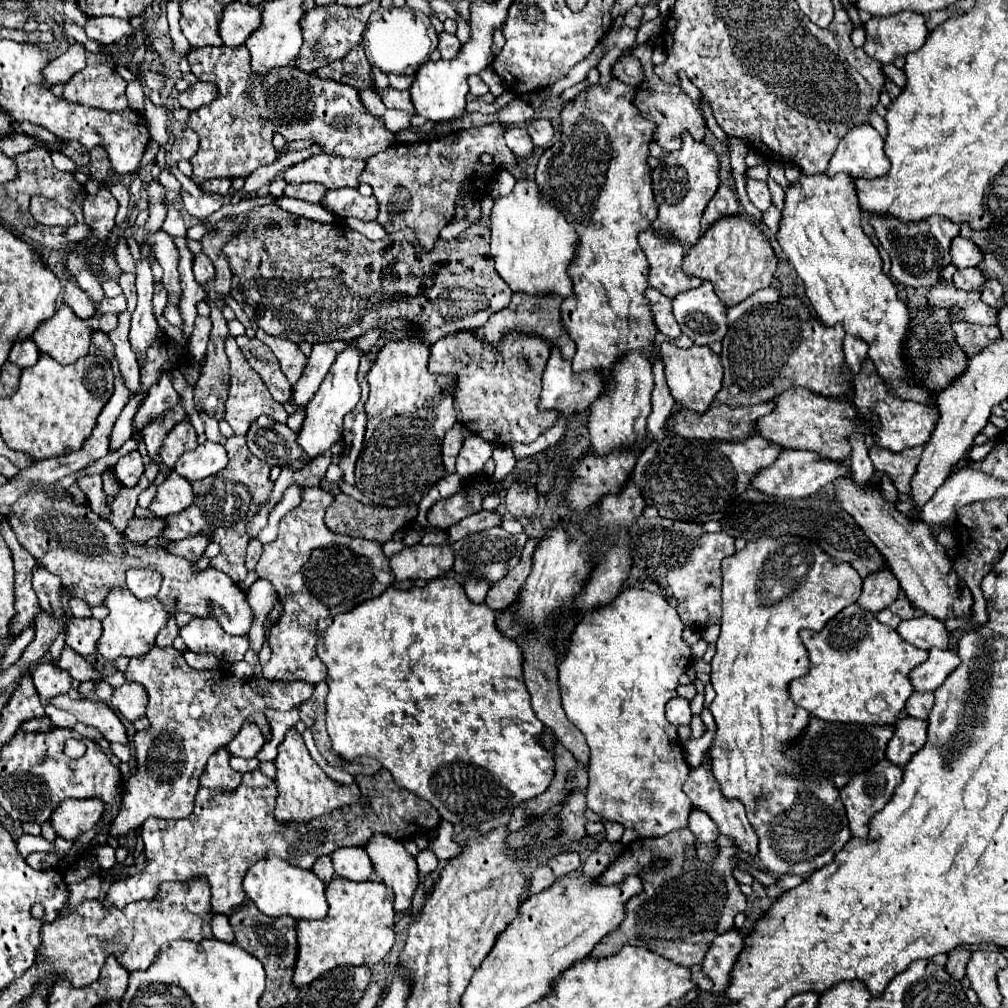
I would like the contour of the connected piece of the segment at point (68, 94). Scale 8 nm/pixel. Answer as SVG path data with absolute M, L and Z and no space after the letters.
M114 65L84 67L66 85L62 99L102 111L122 111L128 107L126 81L114 69Z

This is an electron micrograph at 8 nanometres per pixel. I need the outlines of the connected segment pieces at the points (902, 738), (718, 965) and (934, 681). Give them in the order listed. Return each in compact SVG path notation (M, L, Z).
M910 715L902 717L896 723L894 737L888 743L886 757L890 759L890 763L894 763L896 767L906 767L912 755L920 751L922 745L926 743L926 727L928 727L926 721L914 719Z
M732 927L720 933L718 939L714 939L714 943L710 945L710 951L704 957L702 971L714 981L712 993L722 993L730 983L730 971L742 951L744 939L746 935L738 927Z
M932 649L930 657L912 669L910 673L910 683L914 691L918 693L932 693L936 687L942 685L942 681L960 665L960 657L954 651L942 651L942 649Z

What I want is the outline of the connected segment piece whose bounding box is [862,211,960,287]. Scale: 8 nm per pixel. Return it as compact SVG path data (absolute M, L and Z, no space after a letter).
M862 211L862 215L870 221L878 241L890 255L892 259L890 275L898 283L906 287L932 287L934 283L940 281L938 277L940 269L950 265L950 253L948 253L950 241L960 233L958 223L950 223L948 219L942 219L938 215L932 215L918 223L904 223L902 219L896 219L894 215L876 215L866 211Z

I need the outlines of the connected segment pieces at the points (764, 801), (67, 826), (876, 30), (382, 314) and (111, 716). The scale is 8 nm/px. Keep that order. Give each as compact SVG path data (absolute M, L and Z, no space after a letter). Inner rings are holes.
M766 535L750 541L742 551L736 551L722 561L722 573L722 633L716 641L716 655L712 659L712 687L716 697L710 711L718 725L710 747L712 773L718 779L724 797L740 799L744 803L748 819L760 837L760 863L778 875L806 875L814 869L822 869L834 859L834 855L848 843L850 829L838 789L828 779L802 775L782 753L782 747L802 733L802 727L806 727L810 717L802 707L788 699L788 683L806 675L810 665L798 631L821 631L838 611L854 605L862 593L862 577L854 567L840 569L826 551L820 551L818 545L808 545L808 539L798 535ZM774 563L810 563L810 567L806 567L804 577L800 577L782 599L760 599L758 585L770 571L774 573Z
M68 799L58 807L58 811L52 815L50 823L58 837L66 841L76 841L82 833L94 829L94 825L102 817L102 803L98 799Z
M902 11L898 15L872 17L864 23L866 43L864 51L882 65L894 63L896 57L906 57L918 51L928 37L926 17L914 11Z
M262 205L262 207L254 207L246 213L240 213L234 217L234 223L240 225L238 235L234 235L222 249L222 253L226 255L230 269L232 269L232 297L242 305L242 309L246 311L246 315L250 317L250 321L264 329L268 335L278 335L284 339L290 339L294 343L320 343L326 339L342 339L342 341L352 341L372 329L378 329L382 335L386 333L388 337L406 337L406 335L420 335L422 341L426 341L428 345L436 343L438 339L458 333L458 331L474 331L478 327L482 327L490 315L494 315L496 311L502 311L508 307L510 299L512 299L512 291L506 287L506 283L502 283L500 275L494 269L494 259L490 257L490 229L484 223L474 223L468 229L464 229L458 237L444 241L438 239L434 249L430 253L422 251L416 243L416 239L406 233L406 231L396 231L386 235L386 239L382 241L370 241L366 239L362 233L350 229L344 221L334 221L334 223L318 223L312 219L306 219L302 215L290 213L280 209L278 205Z
M58 695L50 701L52 705L56 705L58 709L70 711L72 715L76 715L78 721L96 727L104 739L108 739L110 743L122 743L122 745L130 745L128 735L126 735L126 727L122 725L120 717L110 709L110 705L106 705L104 701L96 701L96 699L70 699L68 695Z

